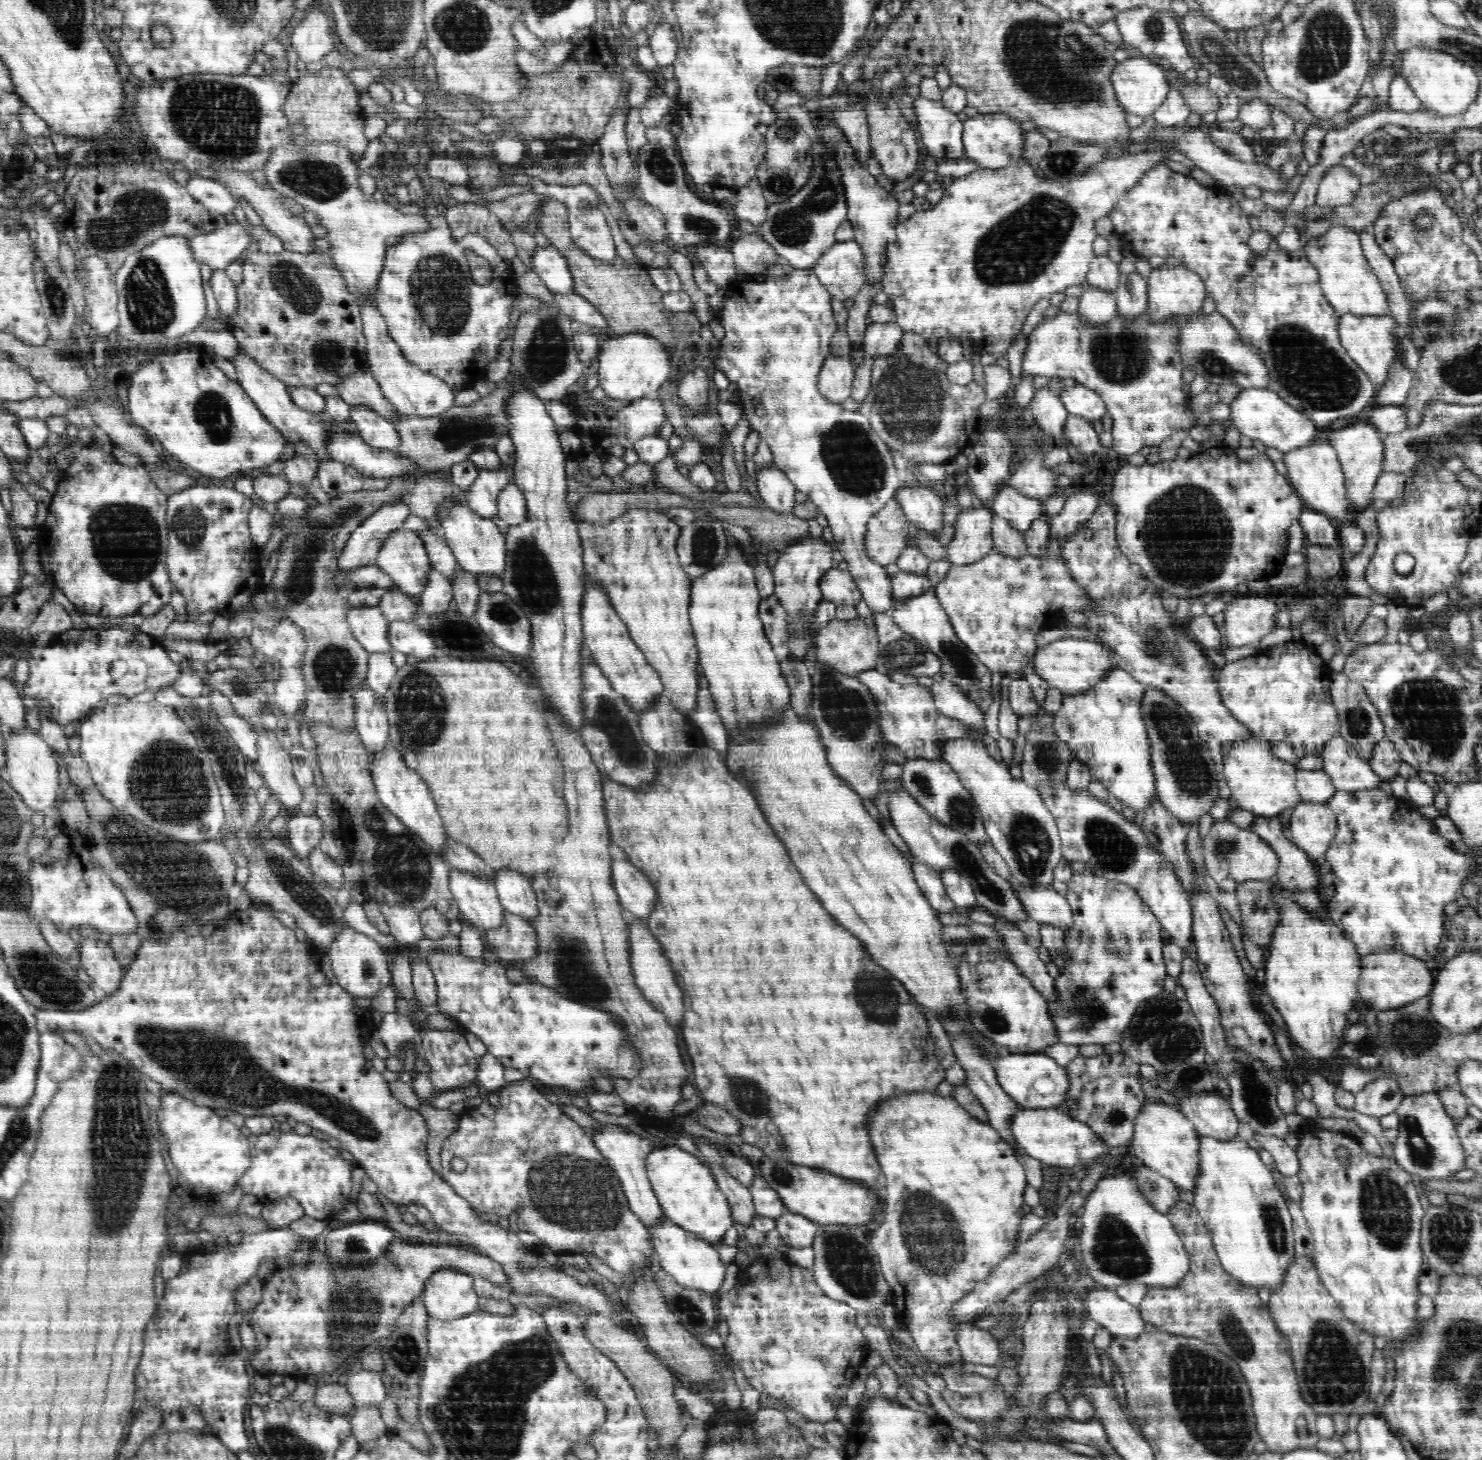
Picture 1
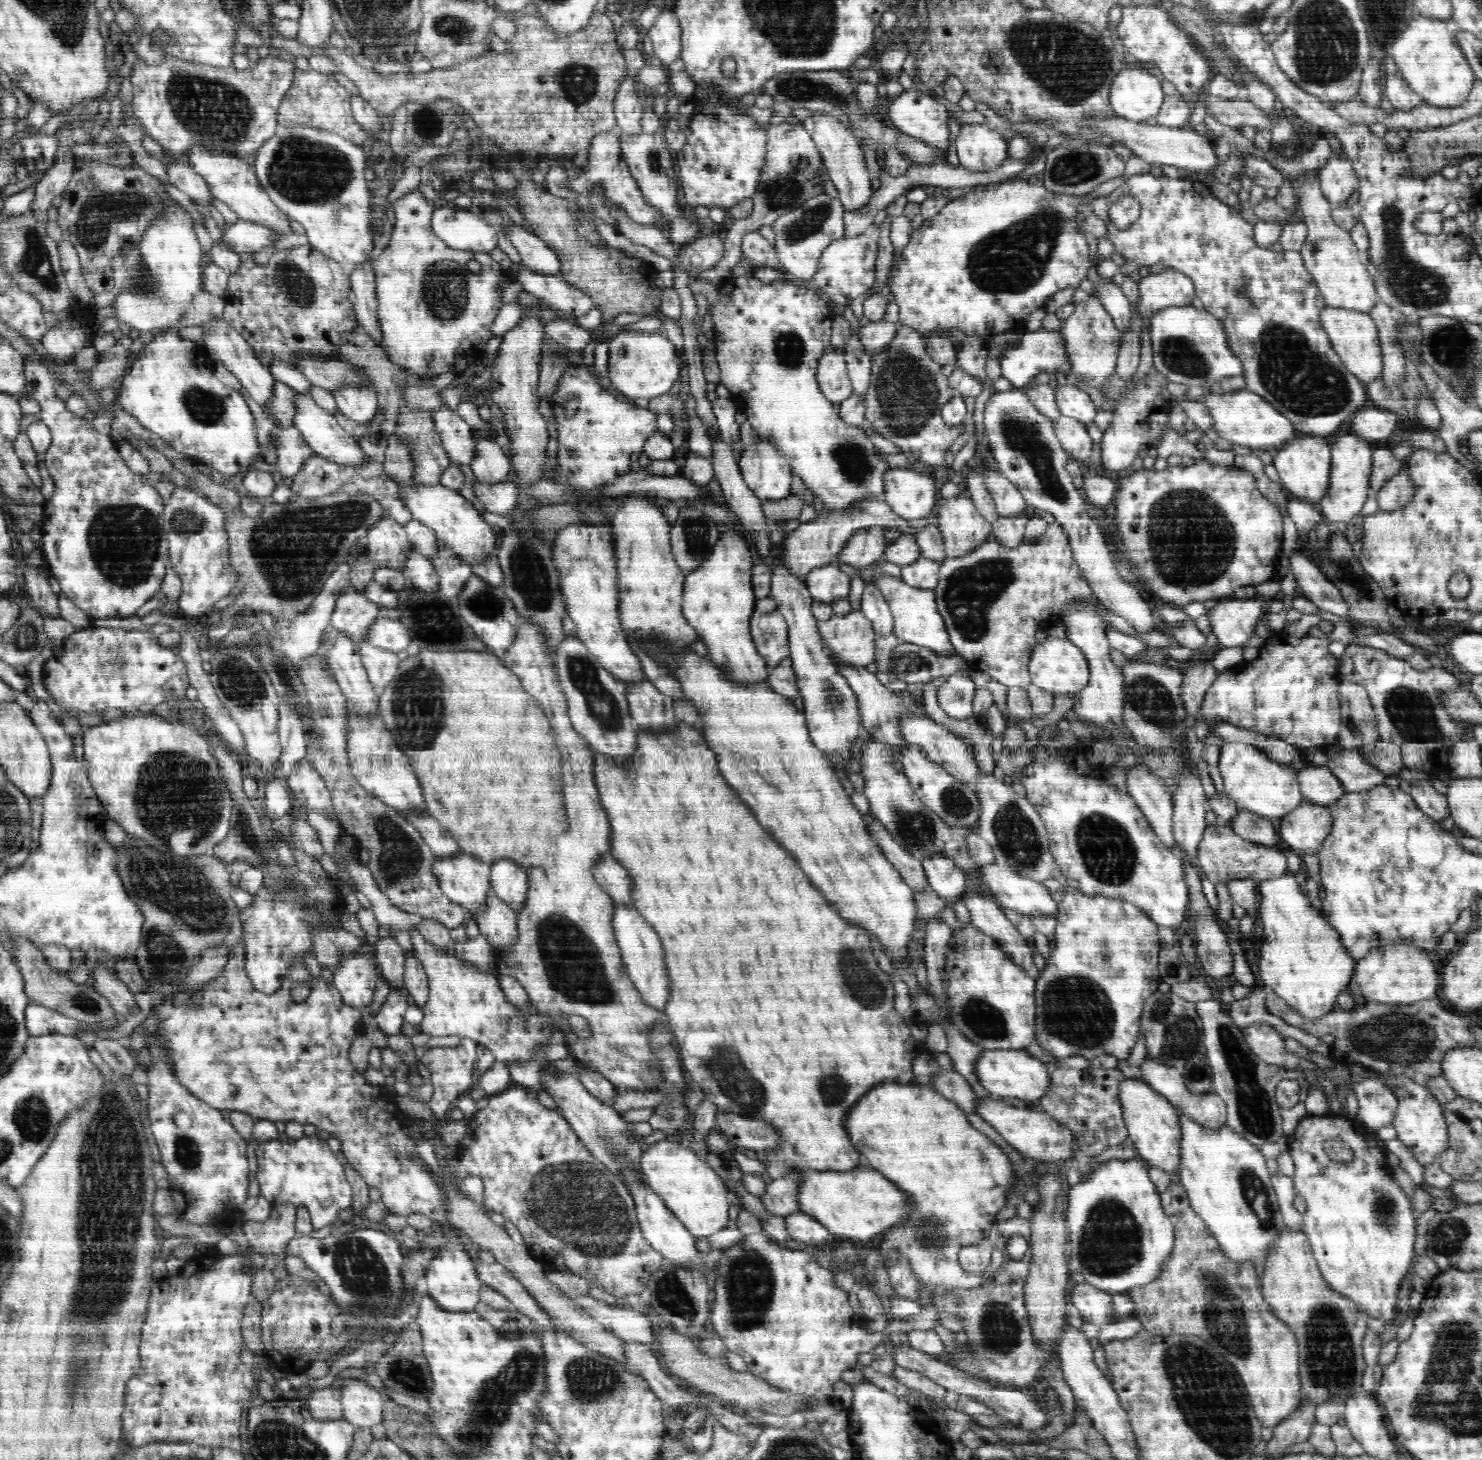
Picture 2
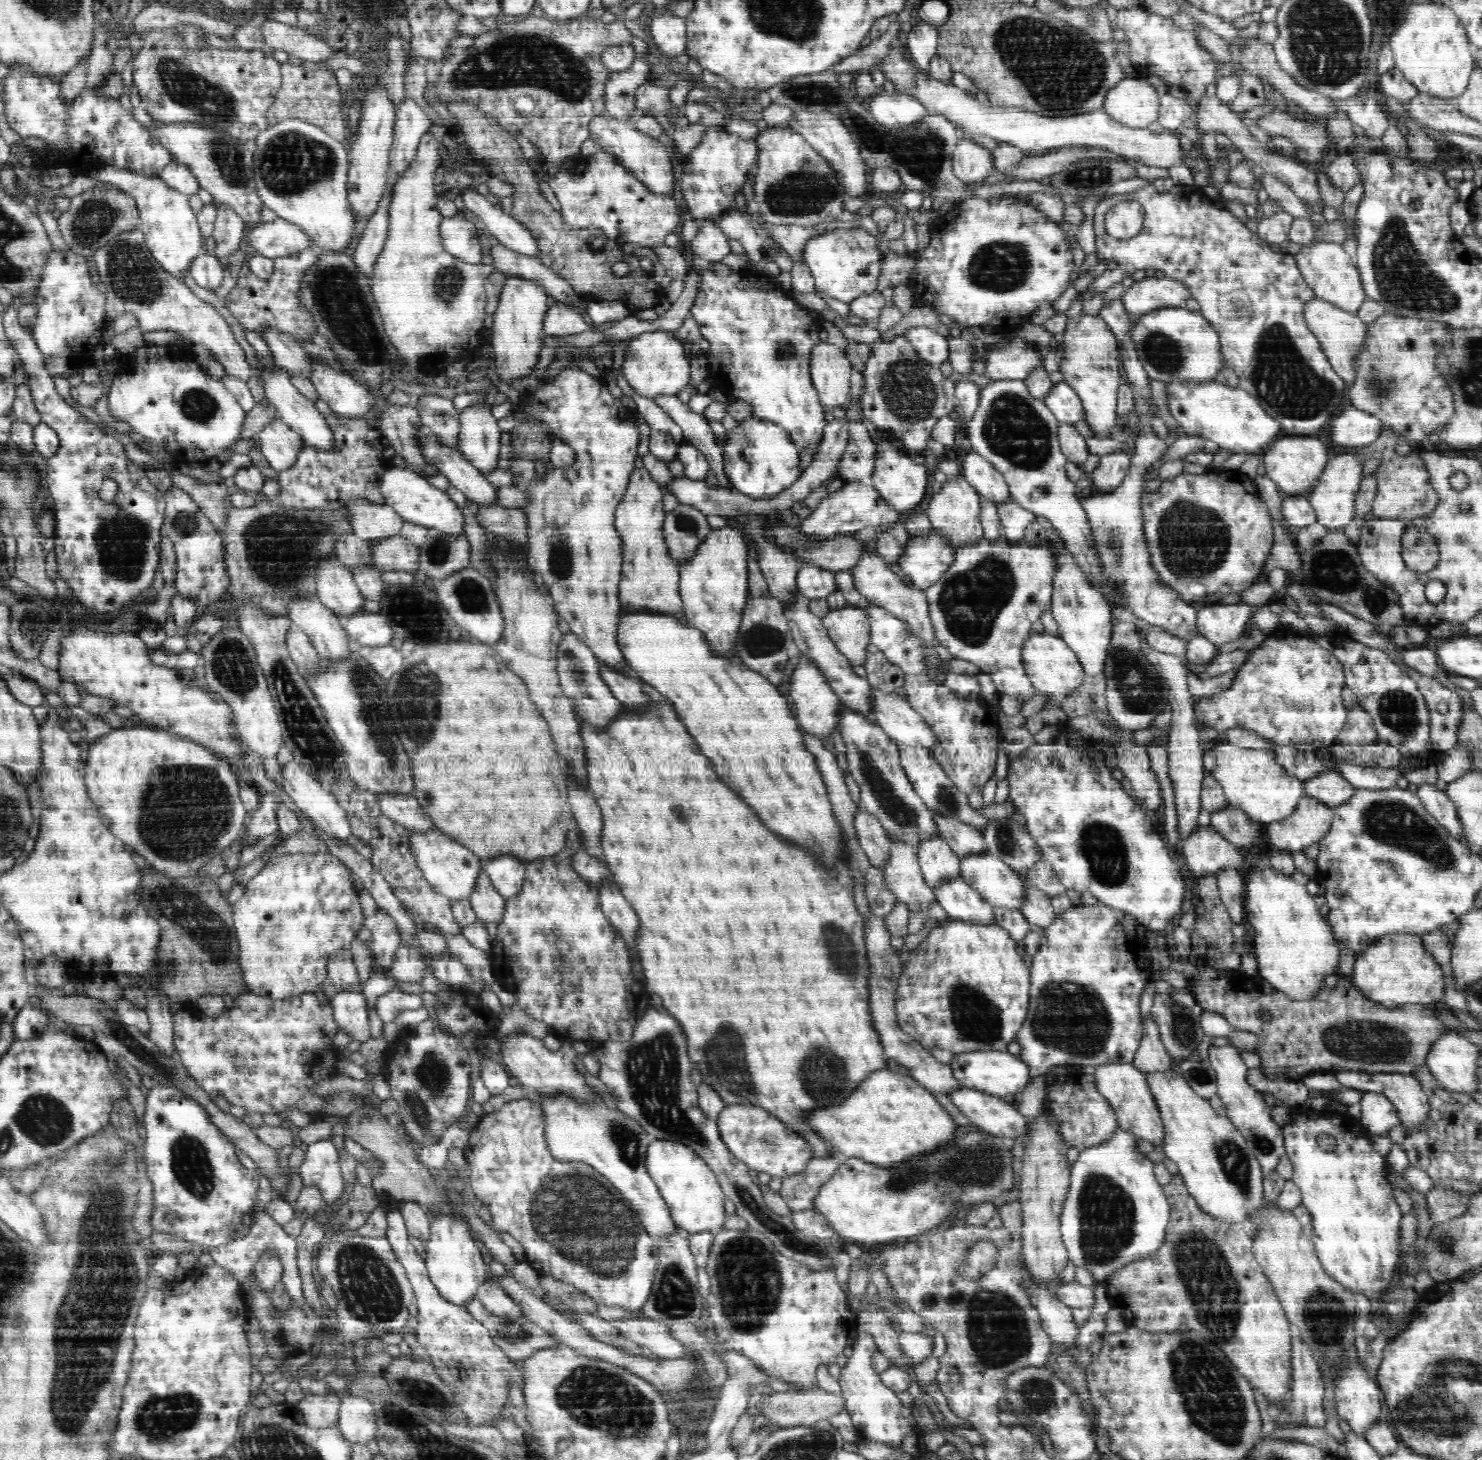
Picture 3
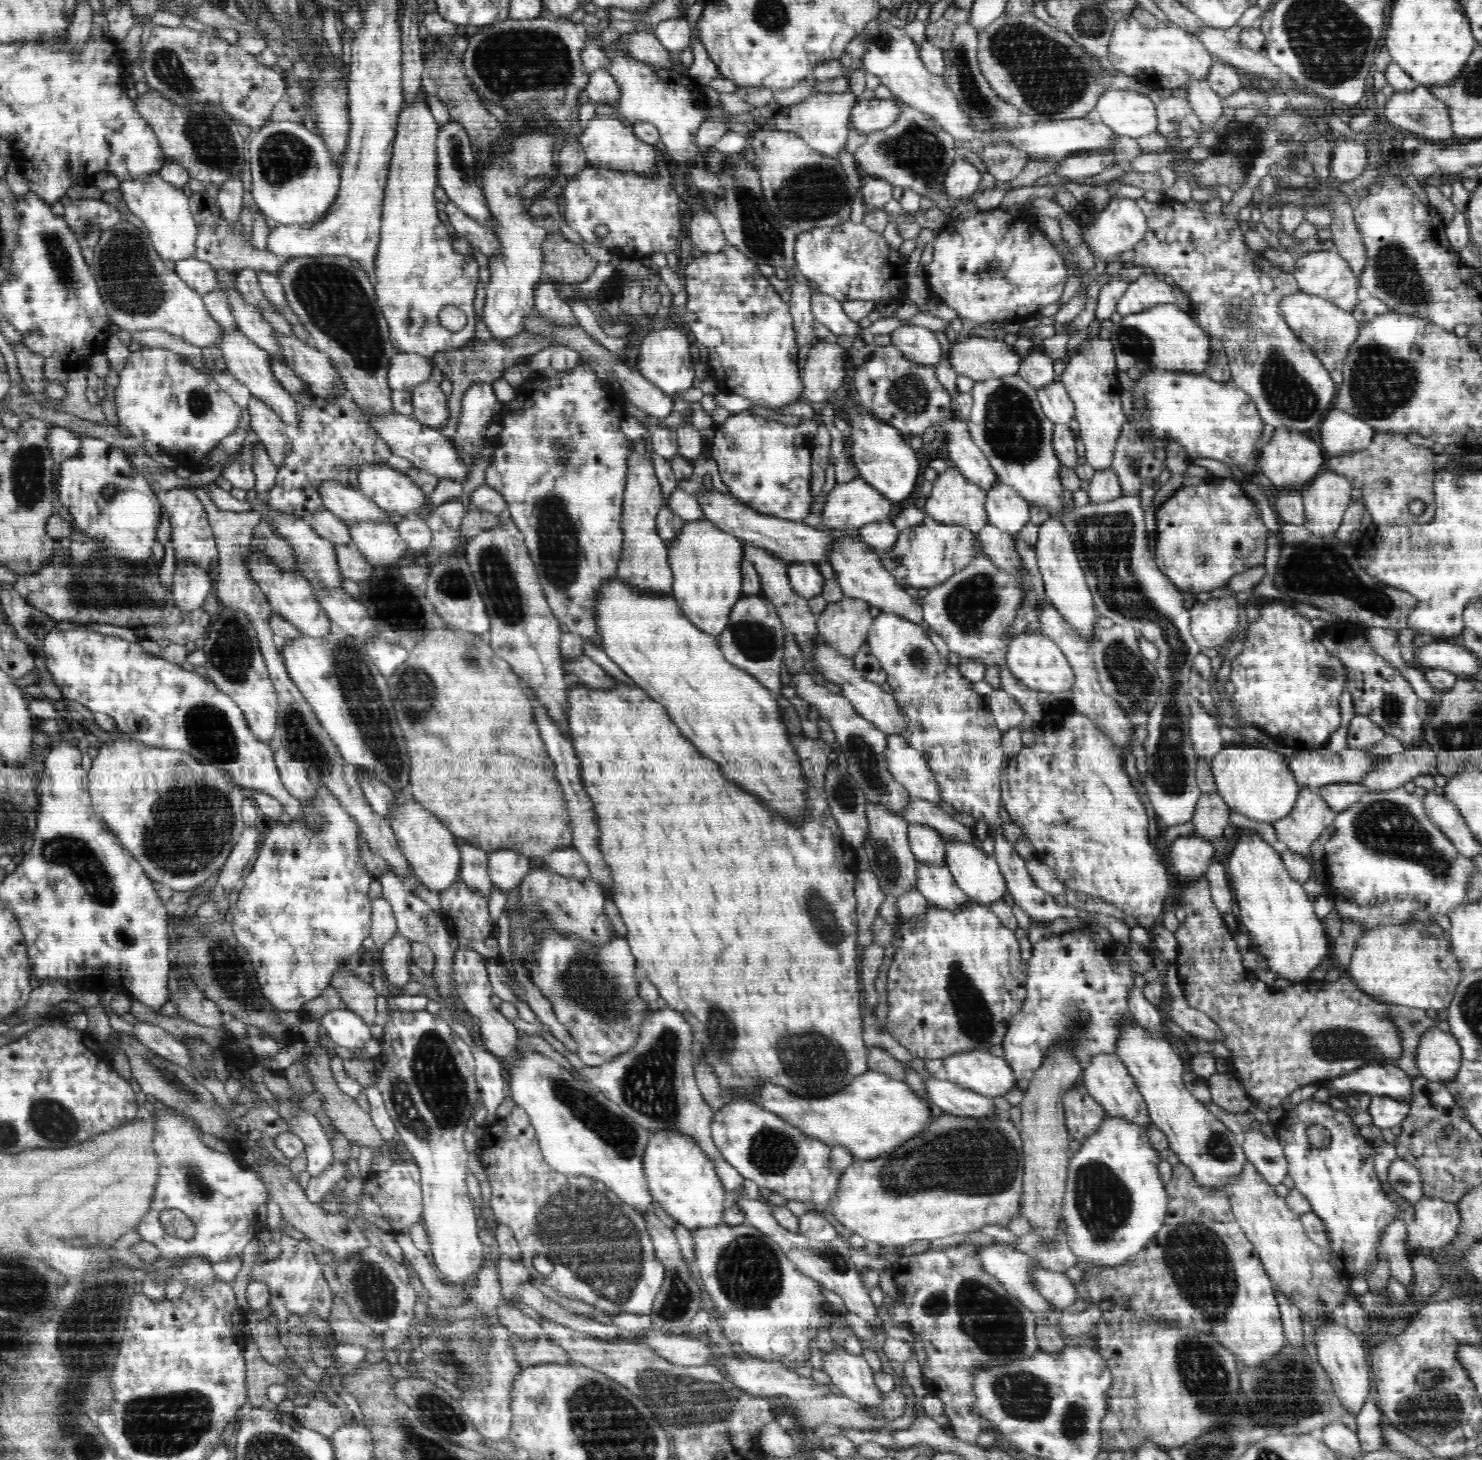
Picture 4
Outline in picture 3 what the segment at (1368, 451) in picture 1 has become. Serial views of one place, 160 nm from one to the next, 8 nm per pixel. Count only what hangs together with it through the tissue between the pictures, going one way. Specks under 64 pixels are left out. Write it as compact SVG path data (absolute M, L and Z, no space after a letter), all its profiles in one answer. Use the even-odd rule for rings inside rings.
M1352 454L1331 456L1320 478L1306 495L1313 506L1317 521L1330 531L1343 528L1354 520L1355 498L1362 482L1362 468L1363 464L1358 456L1352 456Z

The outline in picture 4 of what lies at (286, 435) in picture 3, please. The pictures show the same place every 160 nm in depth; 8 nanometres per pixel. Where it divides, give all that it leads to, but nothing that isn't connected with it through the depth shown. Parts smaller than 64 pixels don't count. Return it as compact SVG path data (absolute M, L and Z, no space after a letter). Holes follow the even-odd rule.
M252 397L245 413L251 416L251 429L256 432L259 442L266 447L270 459L280 468L290 449L290 439L286 436L286 423L263 400Z

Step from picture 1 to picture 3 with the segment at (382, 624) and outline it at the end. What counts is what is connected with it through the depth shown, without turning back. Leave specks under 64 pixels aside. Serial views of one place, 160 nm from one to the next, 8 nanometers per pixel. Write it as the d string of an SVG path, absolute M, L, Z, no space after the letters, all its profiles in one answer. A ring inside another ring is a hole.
M335 558L320 562L316 585L315 599L332 610L335 616L344 618L365 611L365 600L351 571Z

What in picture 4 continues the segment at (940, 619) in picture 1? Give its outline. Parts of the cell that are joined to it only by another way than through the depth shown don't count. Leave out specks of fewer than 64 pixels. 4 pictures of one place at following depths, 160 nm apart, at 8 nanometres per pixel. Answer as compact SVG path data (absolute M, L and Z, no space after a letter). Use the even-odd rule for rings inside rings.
M854 535L836 539L828 558L844 597L864 600L868 605L878 607L881 613L896 614L912 623L920 624L924 620L921 599L910 596L906 588L900 587L896 578L884 569L881 562L880 555Z

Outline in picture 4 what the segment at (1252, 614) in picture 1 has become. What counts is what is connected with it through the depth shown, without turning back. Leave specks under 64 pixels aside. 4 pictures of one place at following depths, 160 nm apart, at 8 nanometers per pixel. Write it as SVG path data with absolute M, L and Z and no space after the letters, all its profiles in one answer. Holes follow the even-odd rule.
M1234 593L1223 596L1213 597L1213 599L1204 602L1198 601L1190 608L1190 628L1194 640L1201 646L1206 648L1222 649L1227 646L1228 640L1237 634L1238 628L1238 606L1242 601L1242 597Z

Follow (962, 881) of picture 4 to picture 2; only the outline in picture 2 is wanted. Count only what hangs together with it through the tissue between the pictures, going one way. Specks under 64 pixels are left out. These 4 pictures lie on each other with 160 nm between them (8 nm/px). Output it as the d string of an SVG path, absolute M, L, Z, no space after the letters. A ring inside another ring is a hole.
M998 861L981 866L981 880L1001 908L1018 911L1030 918L1057 913L1057 904L1040 881L1030 880Z

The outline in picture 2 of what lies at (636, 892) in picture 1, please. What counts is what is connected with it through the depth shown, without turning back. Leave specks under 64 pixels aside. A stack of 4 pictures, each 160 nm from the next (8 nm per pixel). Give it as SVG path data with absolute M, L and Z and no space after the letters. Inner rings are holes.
M608 852L602 855L593 868L594 880L607 892L613 901L622 905L632 905L632 881L628 869Z

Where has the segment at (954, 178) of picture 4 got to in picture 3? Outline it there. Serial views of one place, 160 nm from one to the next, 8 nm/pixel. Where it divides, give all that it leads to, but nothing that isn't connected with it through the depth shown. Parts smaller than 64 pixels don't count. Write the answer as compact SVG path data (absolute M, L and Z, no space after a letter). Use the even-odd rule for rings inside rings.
M970 137L963 138L953 154L953 171L965 183L984 181L996 171L991 150L979 146Z

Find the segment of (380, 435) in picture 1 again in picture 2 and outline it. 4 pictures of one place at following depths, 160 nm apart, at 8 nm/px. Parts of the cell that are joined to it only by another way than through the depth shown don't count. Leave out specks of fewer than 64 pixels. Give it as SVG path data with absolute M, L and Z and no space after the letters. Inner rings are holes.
M344 385L333 390L337 410L353 422L368 424L378 410L378 391L374 387Z

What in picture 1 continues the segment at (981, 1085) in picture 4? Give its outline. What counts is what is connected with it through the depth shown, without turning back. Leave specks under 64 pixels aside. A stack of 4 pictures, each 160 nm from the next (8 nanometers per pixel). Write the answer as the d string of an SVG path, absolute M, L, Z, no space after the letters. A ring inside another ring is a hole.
M1043 1052L1038 1053L1005 1053L998 1060L994 1061L995 1075L998 1085L1008 1094L1017 1104L1021 1104L1026 1109L1047 1109L1060 1106L1068 1098L1070 1081L1066 1068L1058 1066L1056 1062L1046 1056Z

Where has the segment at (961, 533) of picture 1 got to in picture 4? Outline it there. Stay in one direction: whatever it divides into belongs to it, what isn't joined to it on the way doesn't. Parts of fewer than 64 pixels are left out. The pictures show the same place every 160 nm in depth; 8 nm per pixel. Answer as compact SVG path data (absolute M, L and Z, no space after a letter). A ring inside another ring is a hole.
M948 467L939 473L933 482L932 491L925 503L925 514L936 522L956 523L968 527L978 538L979 532L988 524L989 520L985 509L987 492L980 486L968 480L956 467Z

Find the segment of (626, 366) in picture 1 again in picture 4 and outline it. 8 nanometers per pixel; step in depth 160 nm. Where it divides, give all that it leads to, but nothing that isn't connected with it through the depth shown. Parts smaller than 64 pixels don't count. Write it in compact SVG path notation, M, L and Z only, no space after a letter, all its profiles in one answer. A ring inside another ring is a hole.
M677 323L651 331L642 342L638 354L637 369L640 374L655 384L666 394L673 395L692 387L694 368L690 364L690 347L693 345L690 334Z

